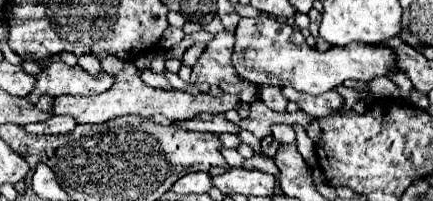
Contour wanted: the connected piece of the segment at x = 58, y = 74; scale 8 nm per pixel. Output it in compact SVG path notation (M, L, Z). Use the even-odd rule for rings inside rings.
M53 62L41 74L35 76L35 90L27 96L29 102L37 102L39 96L93 96L107 90L113 82L111 74L101 74L99 78L83 70L81 66L67 66L65 62Z

